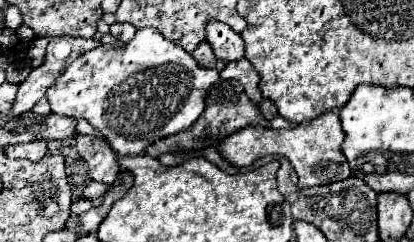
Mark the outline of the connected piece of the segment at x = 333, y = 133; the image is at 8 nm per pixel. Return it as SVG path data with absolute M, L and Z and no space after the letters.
M326 111L322 117L310 121L310 125L296 125L290 129L266 129L262 125L248 125L226 137L226 145L222 145L222 157L236 167L248 167L266 155L280 153L290 159L298 175L298 187L330 185L352 175L352 169L340 149L342 141L344 131L340 127L338 111Z

